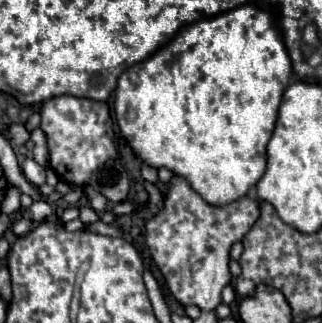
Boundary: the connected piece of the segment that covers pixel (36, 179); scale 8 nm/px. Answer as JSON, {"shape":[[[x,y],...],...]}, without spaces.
{"shape":[[[26,158],[26,160],[24,160],[22,172],[24,172],[24,176],[28,178],[28,182],[32,182],[34,186],[46,184],[46,170],[44,170],[40,164],[36,164],[32,158]]]}

